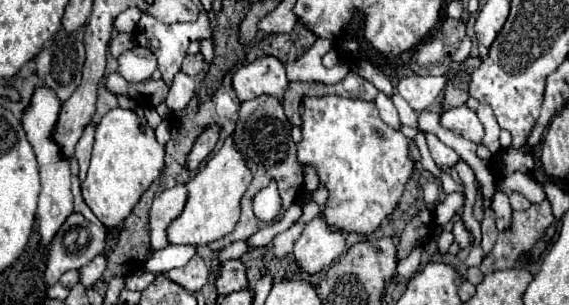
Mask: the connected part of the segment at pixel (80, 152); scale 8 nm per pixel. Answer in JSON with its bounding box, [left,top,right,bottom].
[75,124,93,178]

